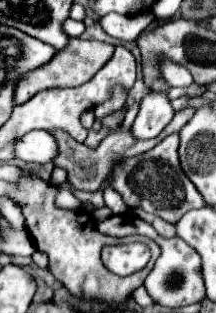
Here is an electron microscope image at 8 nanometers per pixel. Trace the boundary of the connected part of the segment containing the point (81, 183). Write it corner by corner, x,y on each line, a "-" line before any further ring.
186,107
186,109
176,111
176,113
174,113
174,119
168,123
168,127
166,127
157,138
146,139
146,141
136,139
136,137
132,135
131,129
121,126
116,129
116,131
109,133
106,139
102,139
96,149
90,149
90,147
86,147
84,143
74,141
68,133
64,133
64,131
60,131
60,129
50,129
48,133
52,133
54,139
56,139
56,143
58,143
58,155
52,159
52,163
58,165
58,167
64,167
64,169
68,171
68,181
70,181
76,189
96,191
96,189
104,187
106,177
110,177
110,169
114,169
114,161
118,161
118,159
122,159
122,157
128,157
128,155
142,154
148,151
148,149
152,149
154,145
162,141
166,135
178,133
178,131
188,123
188,119
194,115
194,111
196,111
194,107

